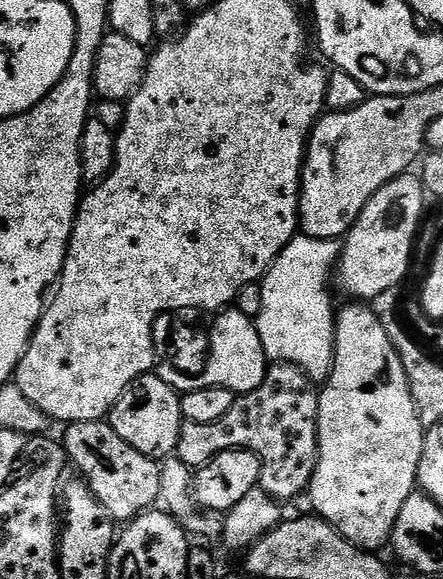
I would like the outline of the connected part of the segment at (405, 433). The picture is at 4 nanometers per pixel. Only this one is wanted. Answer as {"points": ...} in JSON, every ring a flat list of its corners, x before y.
{"points":[[348,304,352,306,339,307,336,314,336,347,334,348,334,360,332,361,332,371,328,381,323,383,320,390,320,411,318,412,318,460,316,461,316,471,312,477,311,484,308,485,307,497,312,497,312,506,317,515,329,522,347,542,354,543,361,548,376,548,389,541,392,537,392,529,398,520,398,512,402,512,402,504,417,489,416,473,418,464,422,460,422,444,424,443,424,431,426,427,420,423,420,417,414,404,414,396,410,392,410,384,406,376,406,368,382,324,382,320,376,314,375,309,368,304]]}

